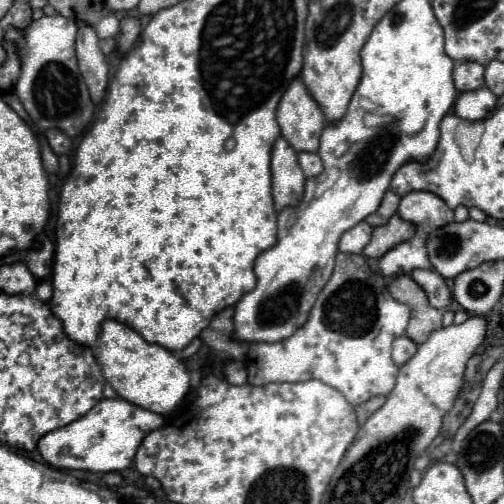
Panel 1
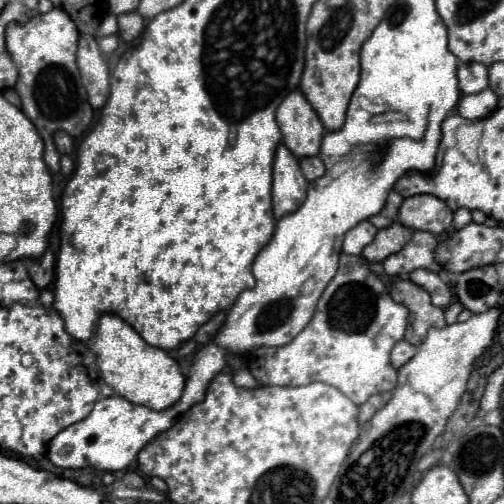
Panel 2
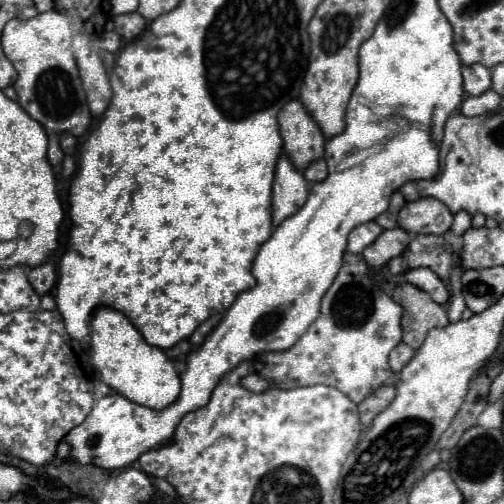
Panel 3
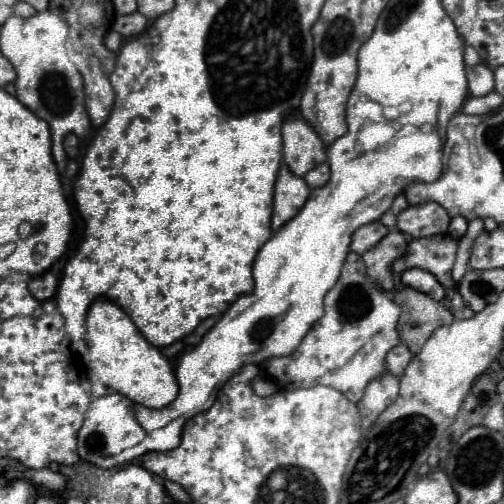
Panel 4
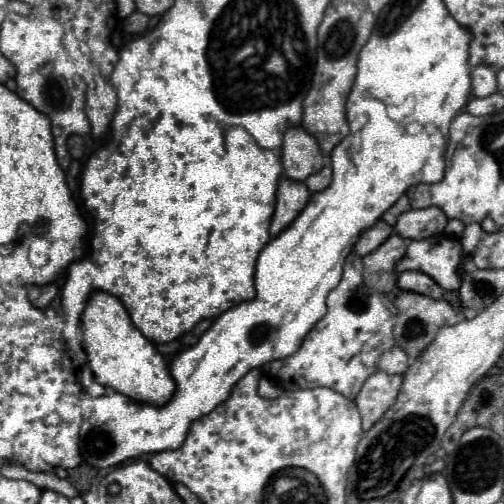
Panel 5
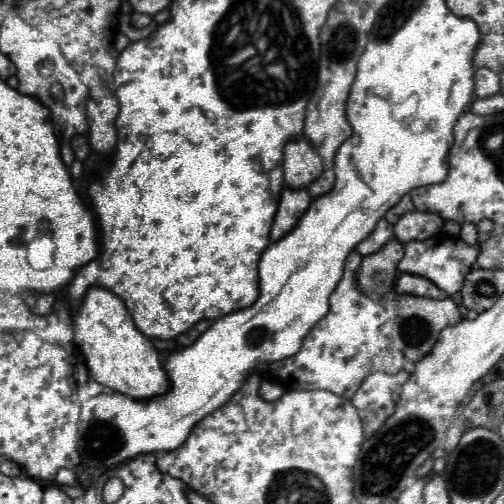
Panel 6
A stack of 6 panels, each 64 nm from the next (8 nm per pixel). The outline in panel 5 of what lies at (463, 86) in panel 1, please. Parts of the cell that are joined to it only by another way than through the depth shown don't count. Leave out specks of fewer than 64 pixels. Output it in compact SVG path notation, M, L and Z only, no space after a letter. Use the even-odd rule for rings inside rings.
M480 64L472 70L472 92L478 98L484 98L496 92L496 72L490 66Z

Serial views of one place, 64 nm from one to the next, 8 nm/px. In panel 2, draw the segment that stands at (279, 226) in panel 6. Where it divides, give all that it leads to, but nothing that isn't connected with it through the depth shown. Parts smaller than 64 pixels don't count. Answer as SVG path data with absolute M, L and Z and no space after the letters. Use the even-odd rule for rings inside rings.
M280 144L274 160L274 184L272 184L272 206L274 218L280 220L288 212L296 212L304 202L308 180L304 178L298 160L292 152Z

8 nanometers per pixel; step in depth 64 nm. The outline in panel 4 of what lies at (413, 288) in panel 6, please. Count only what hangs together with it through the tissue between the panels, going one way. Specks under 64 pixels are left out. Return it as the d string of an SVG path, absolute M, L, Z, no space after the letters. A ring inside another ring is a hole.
M412 268L412 270L406 270L402 274L402 284L404 286L410 286L410 288L416 288L418 292L424 292L428 296L432 296L434 300L442 300L444 298L444 288L442 284L426 270L420 270L420 268Z

